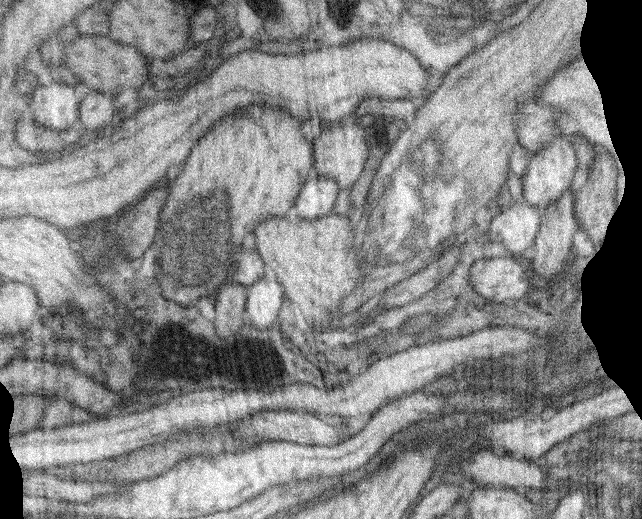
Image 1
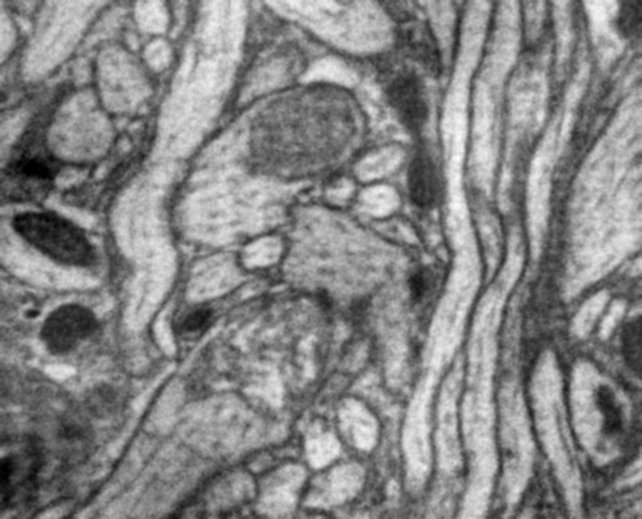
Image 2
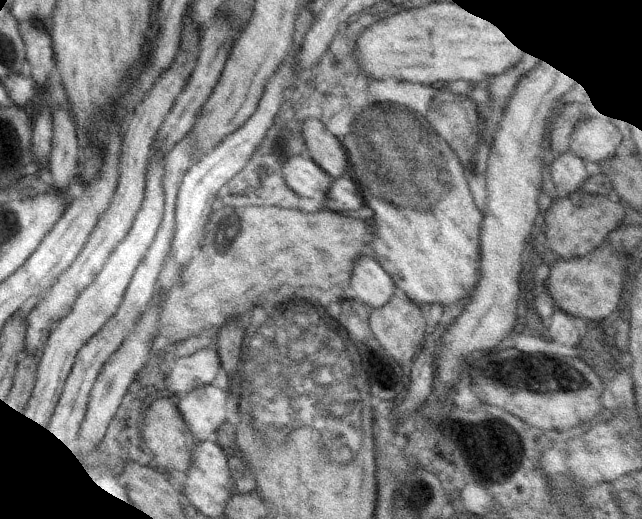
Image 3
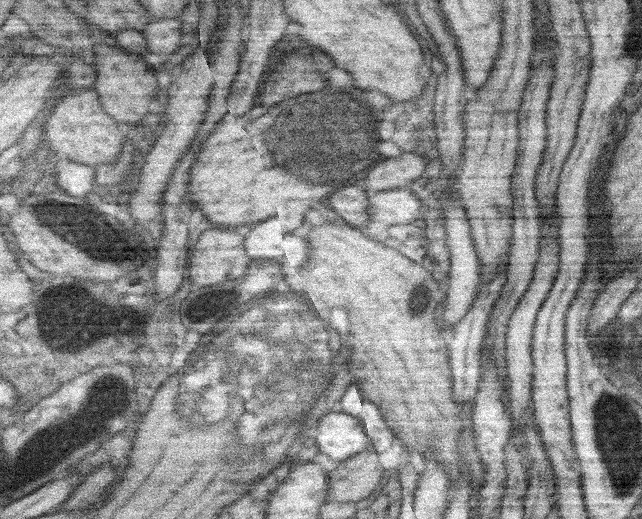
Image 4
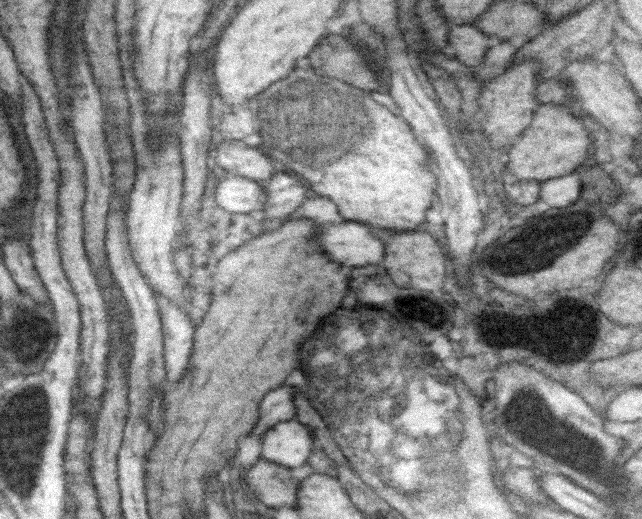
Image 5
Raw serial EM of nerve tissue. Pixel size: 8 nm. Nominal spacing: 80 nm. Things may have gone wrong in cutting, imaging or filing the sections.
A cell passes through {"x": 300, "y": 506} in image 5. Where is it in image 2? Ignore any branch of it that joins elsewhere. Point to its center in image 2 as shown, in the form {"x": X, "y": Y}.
{"x": 280, "y": 494}

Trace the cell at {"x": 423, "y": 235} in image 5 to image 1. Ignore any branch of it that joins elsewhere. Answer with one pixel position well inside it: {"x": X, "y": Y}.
{"x": 339, "y": 153}

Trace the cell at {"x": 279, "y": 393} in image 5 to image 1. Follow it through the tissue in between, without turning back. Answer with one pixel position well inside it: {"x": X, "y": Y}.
{"x": 500, "y": 279}

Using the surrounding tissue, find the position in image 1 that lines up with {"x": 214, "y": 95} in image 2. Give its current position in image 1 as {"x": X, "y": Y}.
{"x": 142, "y": 179}

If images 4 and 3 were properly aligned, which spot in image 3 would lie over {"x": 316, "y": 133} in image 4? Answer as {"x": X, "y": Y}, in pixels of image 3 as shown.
{"x": 403, "y": 150}

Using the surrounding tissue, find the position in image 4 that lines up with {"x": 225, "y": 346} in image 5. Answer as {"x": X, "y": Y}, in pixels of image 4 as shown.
{"x": 420, "y": 356}

